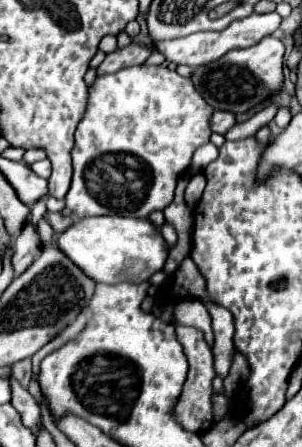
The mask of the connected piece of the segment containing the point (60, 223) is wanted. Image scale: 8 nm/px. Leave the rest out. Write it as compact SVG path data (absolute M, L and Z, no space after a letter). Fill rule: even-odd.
M44 213L44 219L50 223L50 227L54 229L54 233L62 233L64 229L68 229L72 225L72 217L64 217L60 213Z

